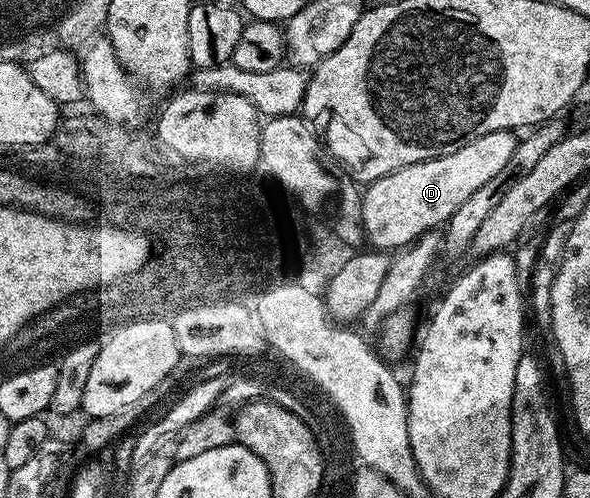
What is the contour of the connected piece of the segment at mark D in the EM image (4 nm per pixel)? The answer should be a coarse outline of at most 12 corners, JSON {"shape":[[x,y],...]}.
{"shape":[[491,131],[368,182],[368,244],[401,251],[507,164]]}

